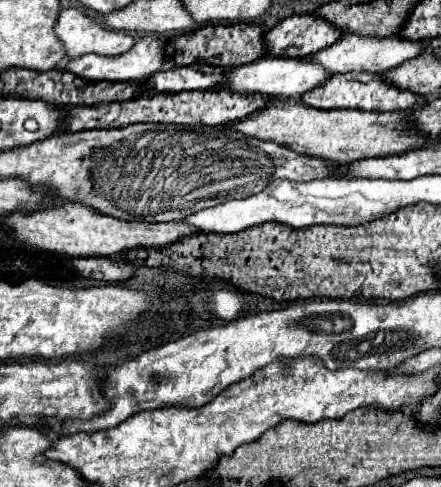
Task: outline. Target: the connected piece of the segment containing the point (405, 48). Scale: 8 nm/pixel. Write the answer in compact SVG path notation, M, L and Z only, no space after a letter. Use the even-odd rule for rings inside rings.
M346 34L342 36L338 42L334 42L328 48L322 48L316 54L304 56L300 60L304 62L316 62L320 66L324 66L324 70L336 74L346 74L346 72L384 72L388 68L400 66L402 62L418 56L422 50L422 46L418 42L410 42L410 40L402 40L398 36L390 36L390 38L360 38L356 34Z

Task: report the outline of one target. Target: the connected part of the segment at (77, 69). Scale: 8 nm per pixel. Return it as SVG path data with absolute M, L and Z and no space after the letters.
M152 36L138 40L132 50L128 50L126 54L120 56L96 56L96 54L88 54L88 56L78 56L76 60L70 60L66 64L66 70L76 74L76 76L84 76L86 80L112 80L112 82L126 82L126 80L146 80L146 76L152 76L154 72L162 70L162 66L166 64L164 60L164 42L156 40Z

